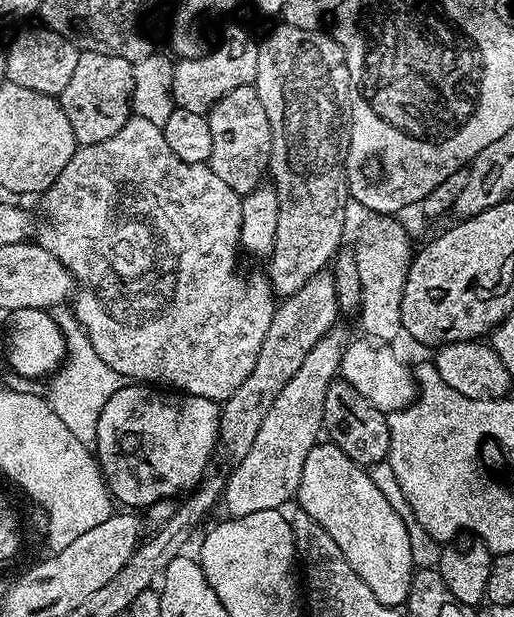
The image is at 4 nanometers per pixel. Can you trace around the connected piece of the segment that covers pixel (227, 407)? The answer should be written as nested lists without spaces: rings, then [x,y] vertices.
[[[330,271],[313,273],[302,284],[300,291],[296,291],[290,297],[285,298],[275,308],[272,323],[268,323],[268,335],[264,335],[264,344],[260,346],[260,355],[256,355],[256,367],[252,367],[252,375],[248,375],[248,379],[244,379],[244,383],[240,383],[240,387],[236,387],[233,395],[228,400],[221,402],[220,405],[220,416],[218,418],[220,449],[221,452],[224,451],[231,457],[231,462],[242,461],[244,455],[248,455],[248,451],[252,451],[252,443],[256,443],[260,423],[264,423],[264,415],[268,415],[272,403],[276,403],[276,395],[280,395],[280,391],[284,391],[284,383],[288,383],[288,379],[292,379],[292,375],[296,375],[296,371],[300,371],[300,363],[304,363],[304,355],[308,351],[312,351],[312,347],[316,347],[316,343],[320,343],[320,339],[335,328],[337,321],[334,320],[339,319],[339,317],[336,283]]]

